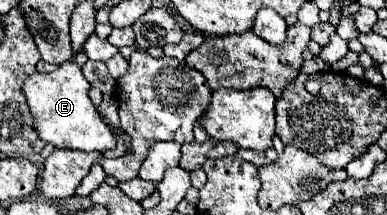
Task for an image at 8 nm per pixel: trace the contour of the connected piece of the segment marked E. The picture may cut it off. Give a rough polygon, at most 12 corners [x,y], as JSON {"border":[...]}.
{"border":[[74,61],[22,85],[32,129],[54,147],[112,149],[116,137]]}

